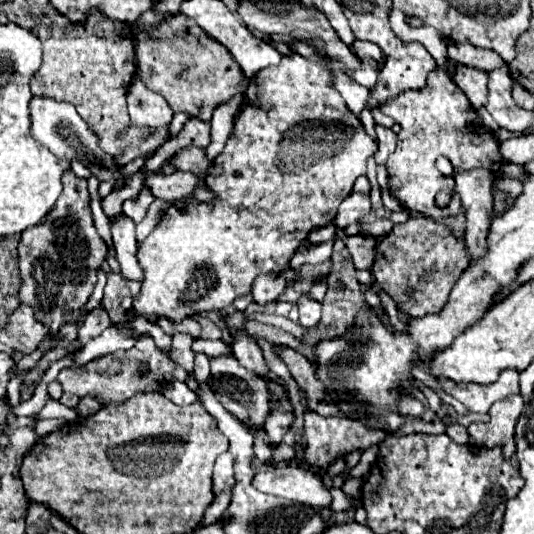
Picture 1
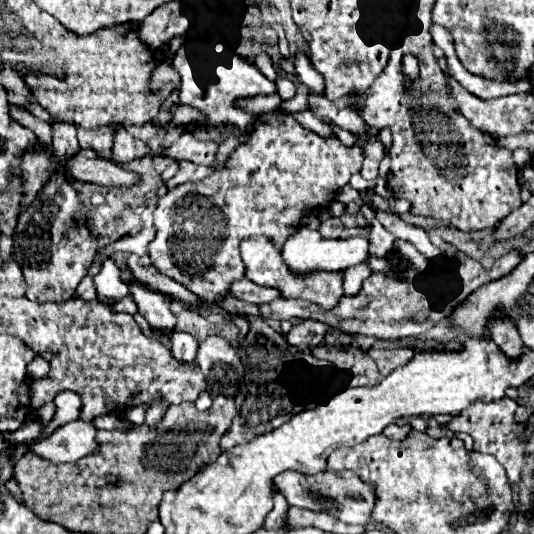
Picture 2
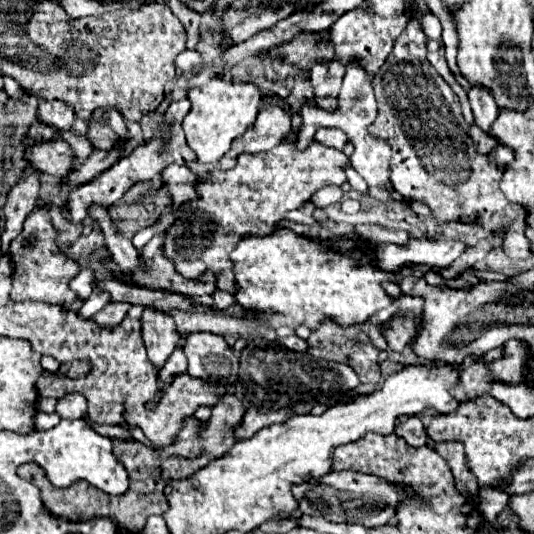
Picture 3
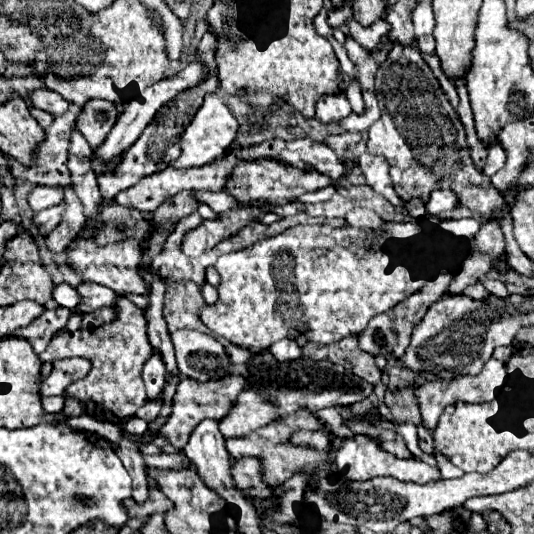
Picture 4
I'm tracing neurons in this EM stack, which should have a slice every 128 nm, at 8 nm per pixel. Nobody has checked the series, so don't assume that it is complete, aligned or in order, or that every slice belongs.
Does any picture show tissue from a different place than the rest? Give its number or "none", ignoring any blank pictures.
none

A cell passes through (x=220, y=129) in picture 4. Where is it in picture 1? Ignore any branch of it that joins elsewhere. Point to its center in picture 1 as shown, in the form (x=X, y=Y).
(x=212, y=16)

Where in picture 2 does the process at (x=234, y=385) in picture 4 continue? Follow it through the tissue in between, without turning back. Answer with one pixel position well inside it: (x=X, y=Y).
(x=86, y=337)

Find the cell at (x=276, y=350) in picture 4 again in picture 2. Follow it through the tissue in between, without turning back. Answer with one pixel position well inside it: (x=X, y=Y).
(x=306, y=334)

